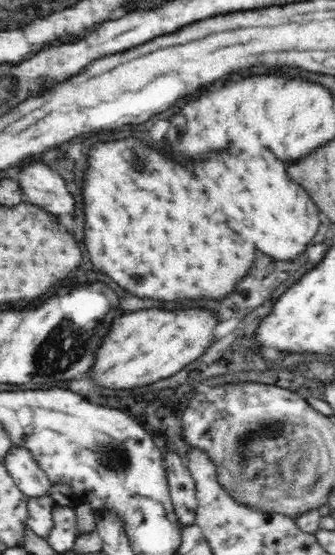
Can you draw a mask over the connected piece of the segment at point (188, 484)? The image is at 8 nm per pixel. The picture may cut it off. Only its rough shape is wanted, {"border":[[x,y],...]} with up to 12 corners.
{"border":[[173,450],[163,455],[179,524],[196,524],[196,484]]}

